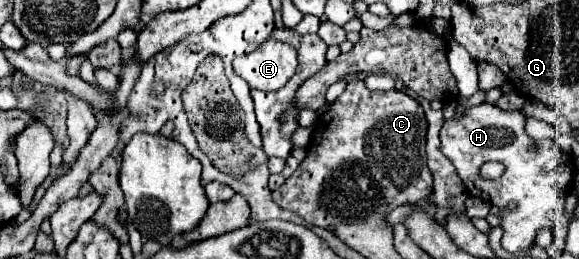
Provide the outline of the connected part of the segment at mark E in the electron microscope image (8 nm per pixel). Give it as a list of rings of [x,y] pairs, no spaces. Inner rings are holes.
[[[268,38],[254,52],[234,60],[234,72],[242,76],[250,88],[274,92],[288,84],[298,66],[296,52],[290,44]]]

